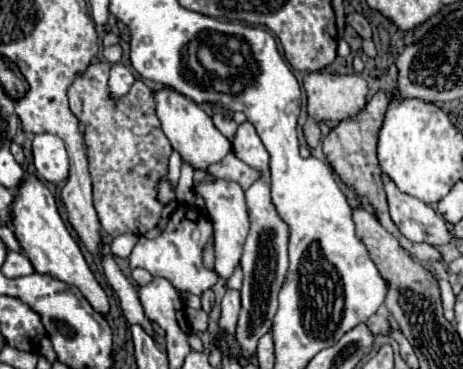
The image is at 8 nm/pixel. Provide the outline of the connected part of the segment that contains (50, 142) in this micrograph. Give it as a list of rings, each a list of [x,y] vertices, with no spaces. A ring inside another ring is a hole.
[[[42,133],[36,135],[32,141],[32,153],[34,153],[34,165],[42,179],[60,183],[68,177],[68,153],[62,145],[60,137]]]

